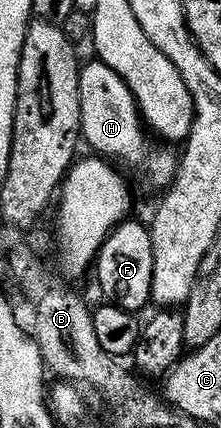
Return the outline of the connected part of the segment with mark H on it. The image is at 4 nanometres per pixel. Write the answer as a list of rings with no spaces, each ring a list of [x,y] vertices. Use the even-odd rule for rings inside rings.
[[[92,59],[82,63],[79,68],[79,102],[81,103],[81,135],[84,143],[89,143],[94,153],[102,158],[108,158],[118,165],[129,164],[129,168],[145,184],[150,184],[158,190],[164,189],[171,181],[177,170],[178,157],[173,156],[165,148],[156,148],[154,141],[147,135],[143,127],[141,114],[137,110],[137,103],[133,101],[133,95],[129,87],[107,66],[102,60]]]

